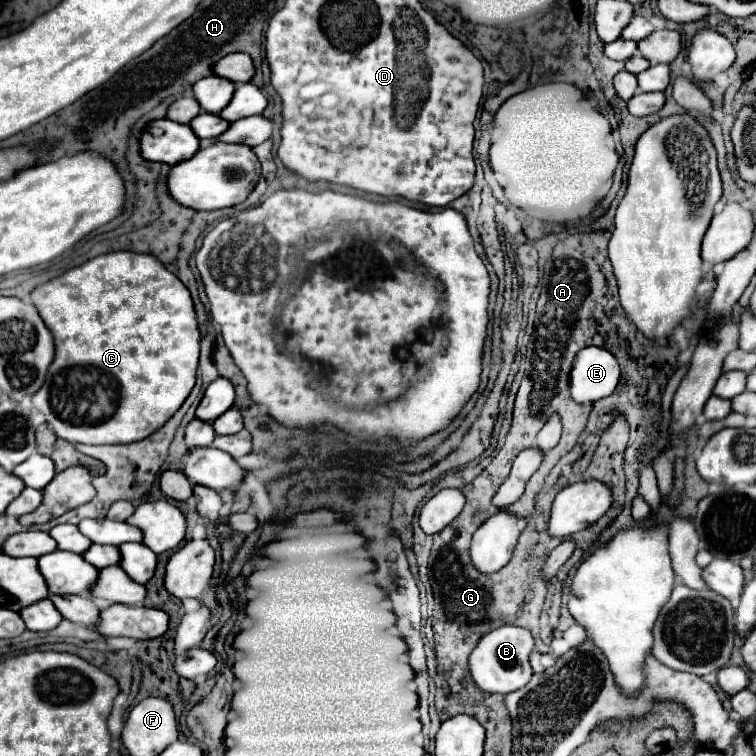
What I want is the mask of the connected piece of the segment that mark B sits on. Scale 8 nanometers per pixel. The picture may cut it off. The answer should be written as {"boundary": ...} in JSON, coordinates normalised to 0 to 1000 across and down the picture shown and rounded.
{"boundary":[[[663,828],[657,833],[649,833],[634,847],[634,852],[620,868],[620,884],[628,905],[642,915],[660,915],[660,918],[673,918],[692,910],[705,894],[700,881],[700,865],[705,862],[705,854],[708,854],[705,841],[694,831]]]}

